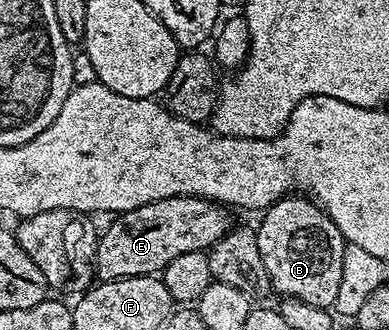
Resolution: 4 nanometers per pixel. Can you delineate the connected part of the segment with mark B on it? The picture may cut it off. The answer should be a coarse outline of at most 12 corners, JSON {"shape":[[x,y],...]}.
{"shape":[[302,194],[265,209],[256,231],[271,289],[329,309],[344,244]]}

